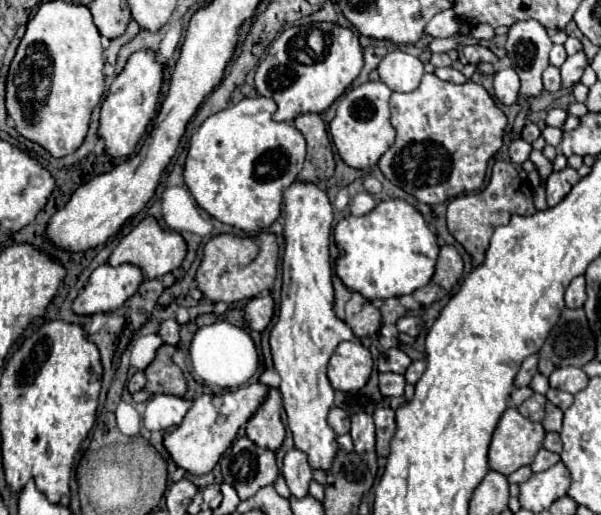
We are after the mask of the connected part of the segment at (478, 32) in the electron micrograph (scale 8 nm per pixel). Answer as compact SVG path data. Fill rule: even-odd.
M480 23L471 28L470 35L478 40L491 40L495 36L495 31L489 24Z

